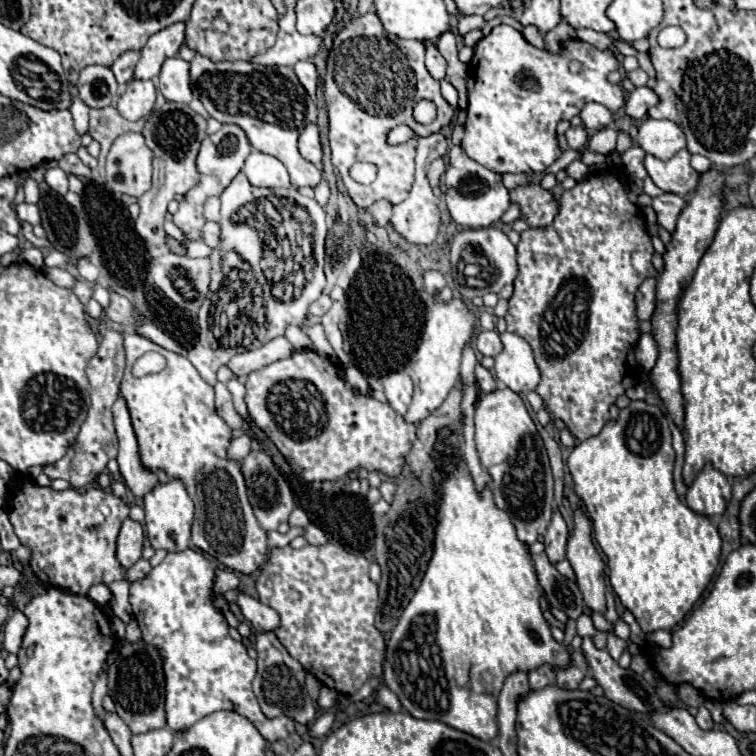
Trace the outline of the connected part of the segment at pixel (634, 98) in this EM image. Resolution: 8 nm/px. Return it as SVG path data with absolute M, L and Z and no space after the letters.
M647 86L635 88L635 90L627 96L625 112L627 112L627 116L631 116L633 120L641 120L641 118L645 118L647 110L649 110L651 106L655 106L655 104L657 104L657 94L655 94L651 88L647 88Z

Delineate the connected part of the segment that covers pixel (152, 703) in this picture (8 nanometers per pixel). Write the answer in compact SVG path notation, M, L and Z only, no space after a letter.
M127 642L121 646L117 658L117 690L115 696L115 710L125 720L125 724L131 728L133 734L141 734L153 728L165 728L165 676L163 676L163 656L159 656L157 648L151 648L151 644L139 642Z

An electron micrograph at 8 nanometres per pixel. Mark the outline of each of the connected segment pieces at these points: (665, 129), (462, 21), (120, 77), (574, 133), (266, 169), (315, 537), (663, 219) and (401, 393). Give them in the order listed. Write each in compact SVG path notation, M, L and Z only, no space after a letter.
M647 118L639 126L637 144L651 156L659 160L669 160L673 154L685 148L683 130L671 120L653 120Z
M465 16L465 18L459 18L457 28L459 28L459 34L467 34L475 28L483 28L483 24L485 24L485 20L481 16Z
M125 52L125 54L121 54L121 56L113 62L111 70L113 70L113 74L115 74L115 78L117 78L117 82L119 82L121 86L131 80L137 60L139 60L139 52Z
M571 126L571 128L565 132L565 138L567 138L567 142L569 142L569 148L579 150L579 148L583 148L583 146L587 144L589 134L587 134L587 130L585 130L583 126L579 126L579 128L573 128L573 126Z
M253 150L243 166L243 172L251 186L265 186L265 188L289 188L289 174L287 168L269 154L263 154L259 150Z
M309 524L303 532L303 538L309 542L309 544L325 544L327 542L327 536L321 528L317 528L315 524Z
M661 194L653 198L653 210L657 212L657 220L667 232L675 230L679 212L683 212L683 204L685 204L685 198L677 194Z
M391 372L383 378L385 396L397 414L405 414L413 396L413 382L405 372Z

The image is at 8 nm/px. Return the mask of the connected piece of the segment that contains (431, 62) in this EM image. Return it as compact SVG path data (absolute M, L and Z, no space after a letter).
M427 42L427 56L425 56L425 64L427 64L427 70L433 78L441 80L445 78L445 60L441 56L441 52L435 48L433 42Z

